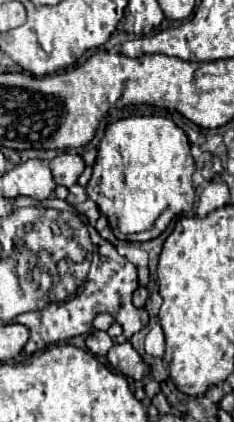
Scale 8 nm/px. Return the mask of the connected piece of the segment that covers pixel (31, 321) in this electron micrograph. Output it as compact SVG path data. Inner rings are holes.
M88 225L88 230L91 242L93 242L93 260L91 260L91 268L89 268L83 292L79 296L69 298L69 302L53 304L53 306L47 306L45 310L37 310L37 312L27 312L25 324L31 330L31 340L27 342L27 348L25 348L27 354L41 352L49 344L57 344L57 342L63 342L73 336L89 332L93 318L101 312L109 312L121 324L123 334L127 338L131 338L135 332L139 332L149 322L147 310L137 308L131 302L131 296L133 296L135 288L139 286L135 264L127 262L121 254L117 254L115 246L109 244L107 240L103 240L93 226Z

